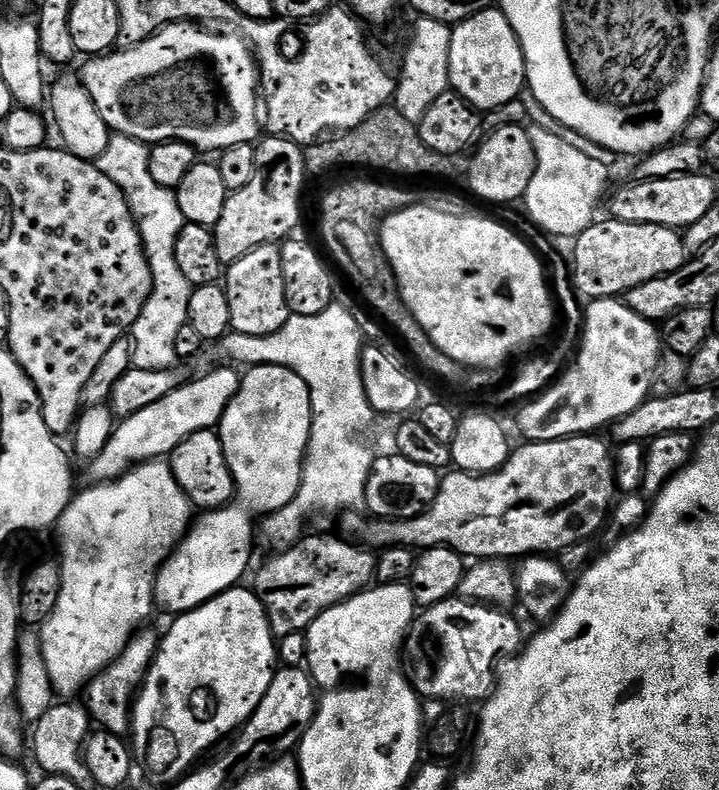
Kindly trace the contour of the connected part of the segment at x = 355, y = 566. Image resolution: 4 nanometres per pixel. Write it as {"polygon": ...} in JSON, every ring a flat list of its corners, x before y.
{"polygon":[[305,535,302,542,277,551,280,553,273,560,266,561,257,570,254,591,266,610,266,618,272,627,273,636,281,638,296,633,307,633,309,626,326,610,356,596,376,580,377,553,359,543,349,542,347,539,337,536]]}

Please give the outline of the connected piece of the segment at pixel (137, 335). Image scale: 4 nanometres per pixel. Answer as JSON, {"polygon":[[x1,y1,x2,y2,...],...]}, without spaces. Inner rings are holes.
{"polygon":[[179,267,176,270,162,270,152,276,152,293,142,306,142,314,130,329,132,342,132,367,142,370,166,370,175,368,178,357,174,350,174,341,178,339,178,330,188,324,188,311,193,286,186,282]]}

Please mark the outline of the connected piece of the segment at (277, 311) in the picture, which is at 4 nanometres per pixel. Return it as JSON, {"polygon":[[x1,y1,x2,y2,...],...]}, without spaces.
{"polygon":[[263,244,250,254,238,258,238,262,227,265,226,291,230,302,231,331,247,336,274,334,289,318,286,302,286,286,282,278,282,254,276,244]]}

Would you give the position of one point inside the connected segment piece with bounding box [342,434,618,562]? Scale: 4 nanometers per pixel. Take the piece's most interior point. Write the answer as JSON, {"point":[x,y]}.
{"point":[551,494]}

